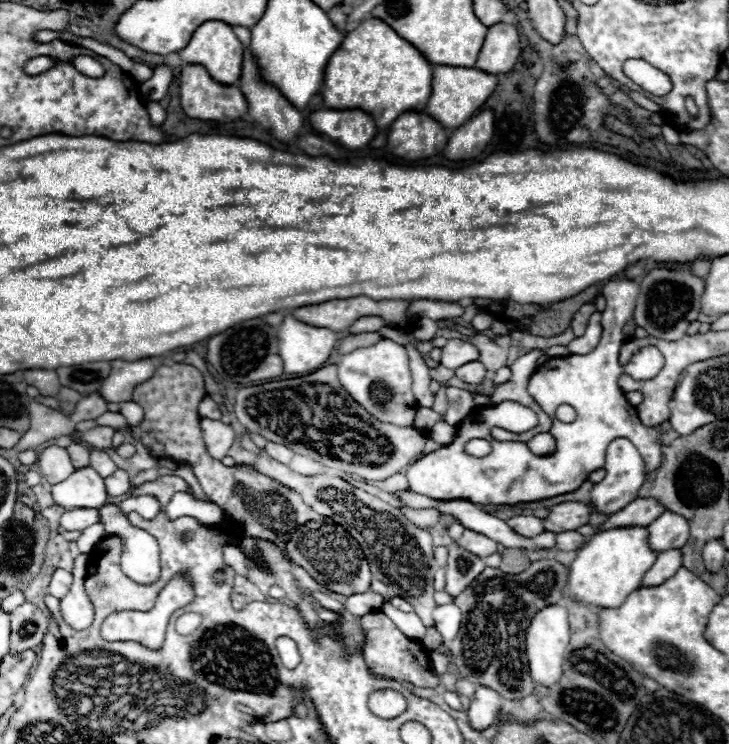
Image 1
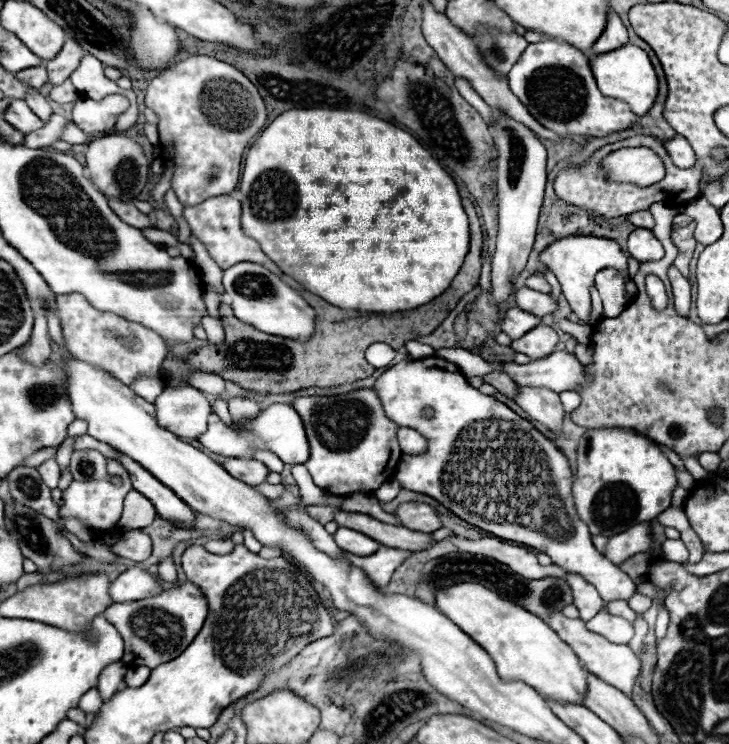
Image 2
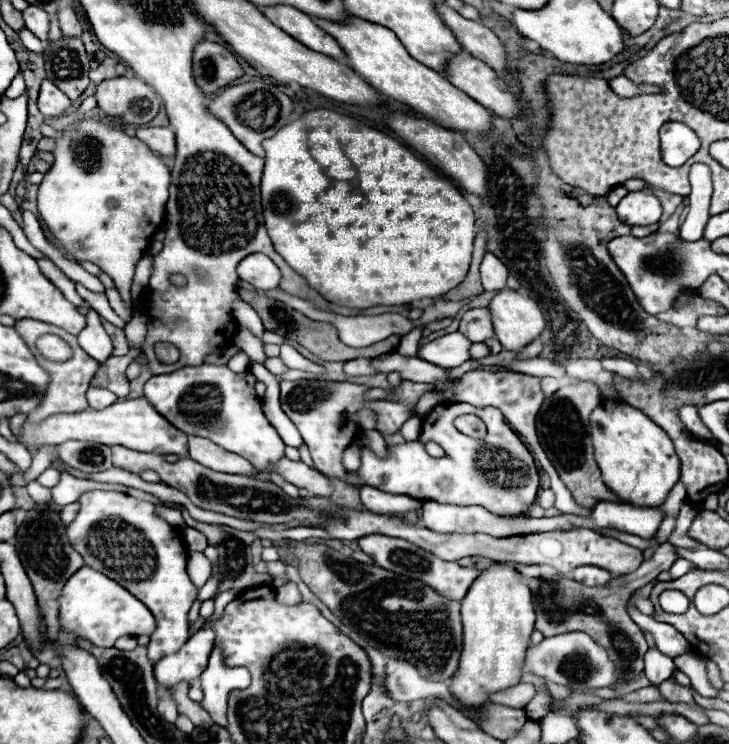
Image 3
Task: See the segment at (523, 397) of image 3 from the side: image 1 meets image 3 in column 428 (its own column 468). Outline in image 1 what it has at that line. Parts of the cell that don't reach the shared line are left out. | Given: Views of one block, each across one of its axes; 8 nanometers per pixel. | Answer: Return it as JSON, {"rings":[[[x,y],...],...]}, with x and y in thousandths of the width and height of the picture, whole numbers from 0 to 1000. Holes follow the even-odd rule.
{"rings":[[[642,487],[626,497],[626,505],[642,516],[658,516],[667,508],[667,495],[661,487]]]}

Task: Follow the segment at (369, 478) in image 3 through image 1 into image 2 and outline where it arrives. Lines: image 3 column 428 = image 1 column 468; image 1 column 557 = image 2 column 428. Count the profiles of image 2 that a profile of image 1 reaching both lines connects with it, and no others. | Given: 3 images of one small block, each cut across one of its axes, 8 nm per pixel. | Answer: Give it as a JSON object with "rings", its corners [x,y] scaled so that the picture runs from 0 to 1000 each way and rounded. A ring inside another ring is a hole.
{"rings":[[[579,481],[568,487],[554,484],[527,500],[516,511],[513,524],[519,527],[535,565],[573,578],[590,594],[582,610],[551,613],[543,629],[543,645],[554,659],[587,664],[604,677],[609,677],[628,696],[667,715],[675,715],[683,723],[713,728],[752,745],[763,761],[774,763],[776,769],[798,772],[807,782],[812,782],[831,812],[867,804],[867,798],[872,796],[872,785],[867,782],[867,777],[861,777],[861,772],[856,772],[845,758],[834,755],[815,737],[807,707],[796,699],[790,688],[785,669],[785,637],[776,613],[724,565],[713,562],[678,532],[658,530],[642,516],[626,489],[612,489],[606,481]],[[584,548],[595,551],[593,562],[582,559]]]}

